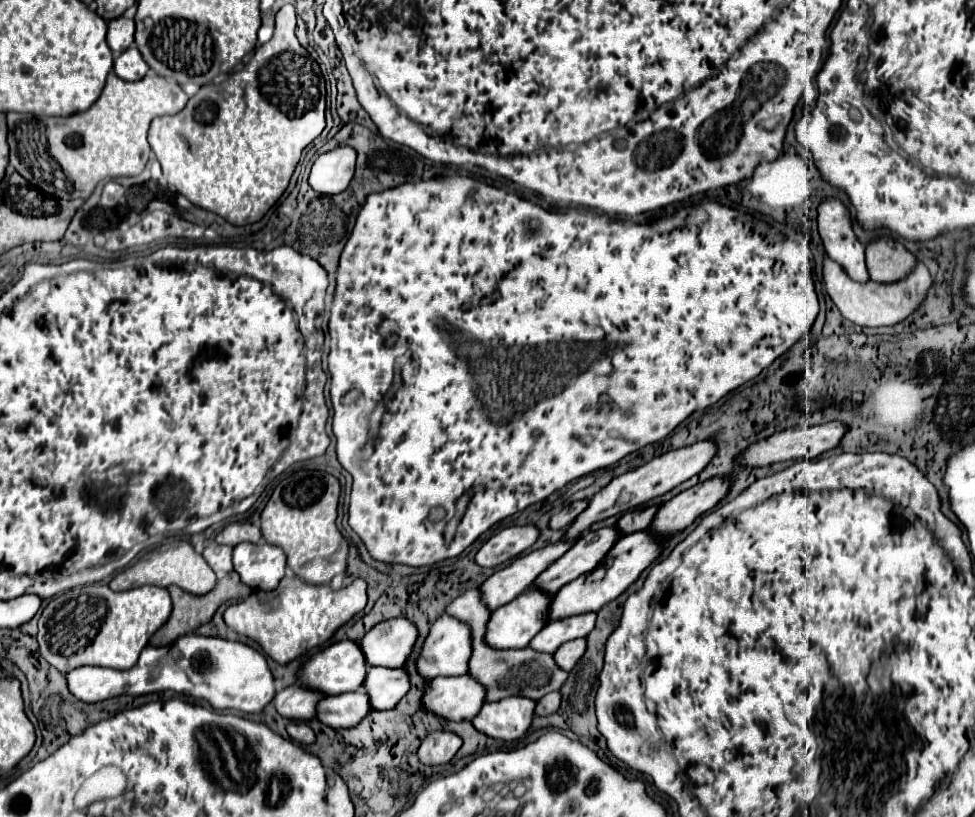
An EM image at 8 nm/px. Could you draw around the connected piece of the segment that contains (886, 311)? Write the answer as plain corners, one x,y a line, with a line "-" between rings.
824,255
822,275
824,275
826,291
828,291
830,299
834,301
834,305
840,309
842,317
856,323
856,325
862,325
862,327
896,325
898,321
906,319
910,313
916,311
916,307
926,297
926,291
932,283
932,277
930,277
930,273
922,261
916,261
912,273
908,273
902,281
876,283
876,281
868,279
866,283
856,283
854,279
848,277
848,273
838,263
834,263
830,257

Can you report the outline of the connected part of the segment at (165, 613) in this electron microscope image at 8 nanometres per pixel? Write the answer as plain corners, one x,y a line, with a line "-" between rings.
82,585
68,589
60,595
56,595
46,609
42,611
38,619
38,643
40,643
40,655
56,667
60,673
68,673
76,667
84,665
96,665
96,667
110,667
110,669
130,669
136,665
140,651
148,645
148,639
168,621
172,613
170,595
164,587
136,587
130,591
112,591
108,585

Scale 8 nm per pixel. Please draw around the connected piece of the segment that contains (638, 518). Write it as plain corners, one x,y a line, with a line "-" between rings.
644,507
644,509
634,509
634,511
628,511
620,517
620,521
616,523
616,529
622,533
622,535
630,535
630,533
636,533
636,531
644,531
650,527
650,521
654,517
654,513
658,511
658,507

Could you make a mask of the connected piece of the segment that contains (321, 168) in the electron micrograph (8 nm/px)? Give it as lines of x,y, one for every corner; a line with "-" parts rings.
352,147
332,149
314,161
308,183
320,195
338,195
350,185
354,163
356,151

